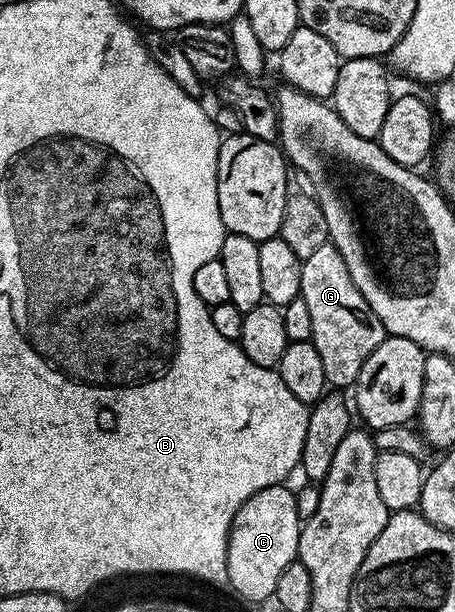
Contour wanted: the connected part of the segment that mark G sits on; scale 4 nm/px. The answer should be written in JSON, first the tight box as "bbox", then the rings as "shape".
{"bbox":[299,242,388,389],"shape":[[[330,242],[321,245],[321,249],[316,249],[308,259],[303,260],[299,294],[305,301],[305,306],[309,308],[309,318],[313,321],[310,342],[315,344],[317,353],[321,353],[321,366],[325,369],[328,384],[335,389],[354,388],[361,373],[361,365],[365,365],[369,353],[373,353],[373,349],[381,345],[381,341],[387,338],[388,333],[381,325],[381,321],[377,321],[377,313],[369,309],[369,301],[361,297],[361,289],[353,285],[353,277],[349,277],[349,269],[345,269],[345,257],[341,257],[341,253]]]}

